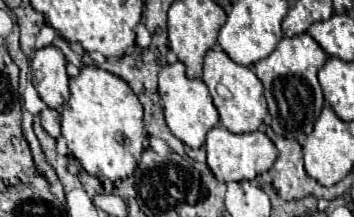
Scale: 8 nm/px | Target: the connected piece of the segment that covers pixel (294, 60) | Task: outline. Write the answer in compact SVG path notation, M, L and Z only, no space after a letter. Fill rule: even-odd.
M303 32L291 38L283 38L267 58L259 60L253 66L257 78L265 86L271 126L277 134L303 142L305 136L313 130L315 118L319 116L319 110L325 104L323 90L317 80L317 72L325 64L325 60L325 50L307 32Z

